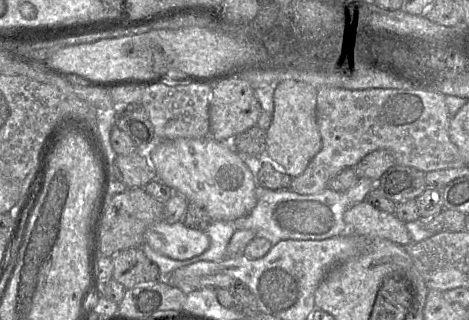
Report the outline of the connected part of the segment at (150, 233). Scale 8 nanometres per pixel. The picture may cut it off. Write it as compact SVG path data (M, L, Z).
M181 221L153 223L145 232L145 243L156 252L174 260L188 260L204 253L210 238L205 231L186 227Z

